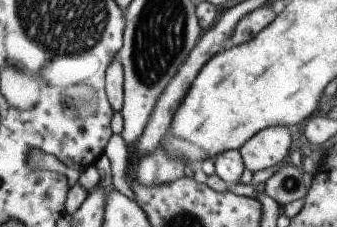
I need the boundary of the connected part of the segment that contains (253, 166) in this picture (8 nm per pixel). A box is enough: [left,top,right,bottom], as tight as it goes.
[239,125,297,172]

